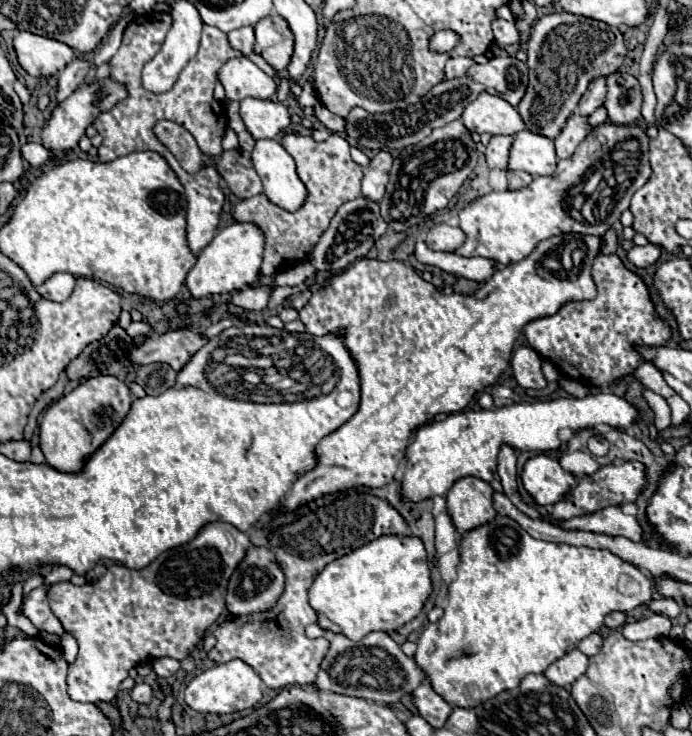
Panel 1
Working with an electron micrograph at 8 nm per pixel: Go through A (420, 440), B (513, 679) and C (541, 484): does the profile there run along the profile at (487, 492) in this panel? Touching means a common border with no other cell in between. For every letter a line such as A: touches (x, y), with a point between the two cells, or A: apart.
A: touches (463, 477)
B: touches (480, 525)
C: apart

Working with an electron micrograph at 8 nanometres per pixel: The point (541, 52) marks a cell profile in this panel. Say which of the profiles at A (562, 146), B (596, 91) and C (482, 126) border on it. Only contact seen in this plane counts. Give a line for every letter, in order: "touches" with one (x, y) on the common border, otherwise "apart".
A: touches (564, 124)
B: touches (586, 89)
C: touches (521, 117)

